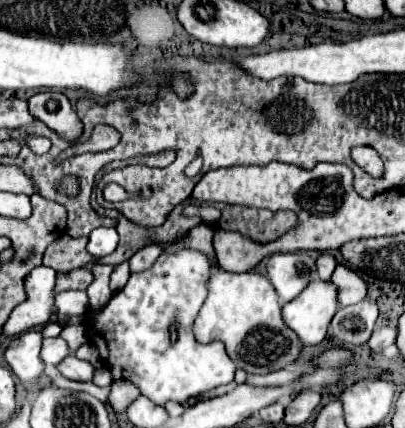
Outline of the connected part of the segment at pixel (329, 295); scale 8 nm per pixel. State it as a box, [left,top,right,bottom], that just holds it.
[283,279,337,345]

